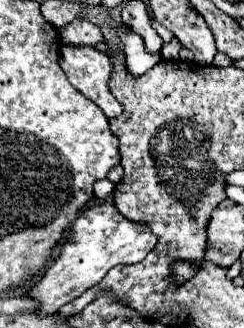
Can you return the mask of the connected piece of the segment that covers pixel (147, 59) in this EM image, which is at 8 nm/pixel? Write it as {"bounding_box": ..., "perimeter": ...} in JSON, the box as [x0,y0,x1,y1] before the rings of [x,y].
{"bounding_box":[118,24,160,78],"perimeter":[[[118,24],[118,36],[124,44],[124,54],[126,54],[126,66],[134,78],[144,76],[154,64],[160,62],[160,56],[152,56],[146,52],[142,38],[134,32],[130,32],[124,24]]]}

